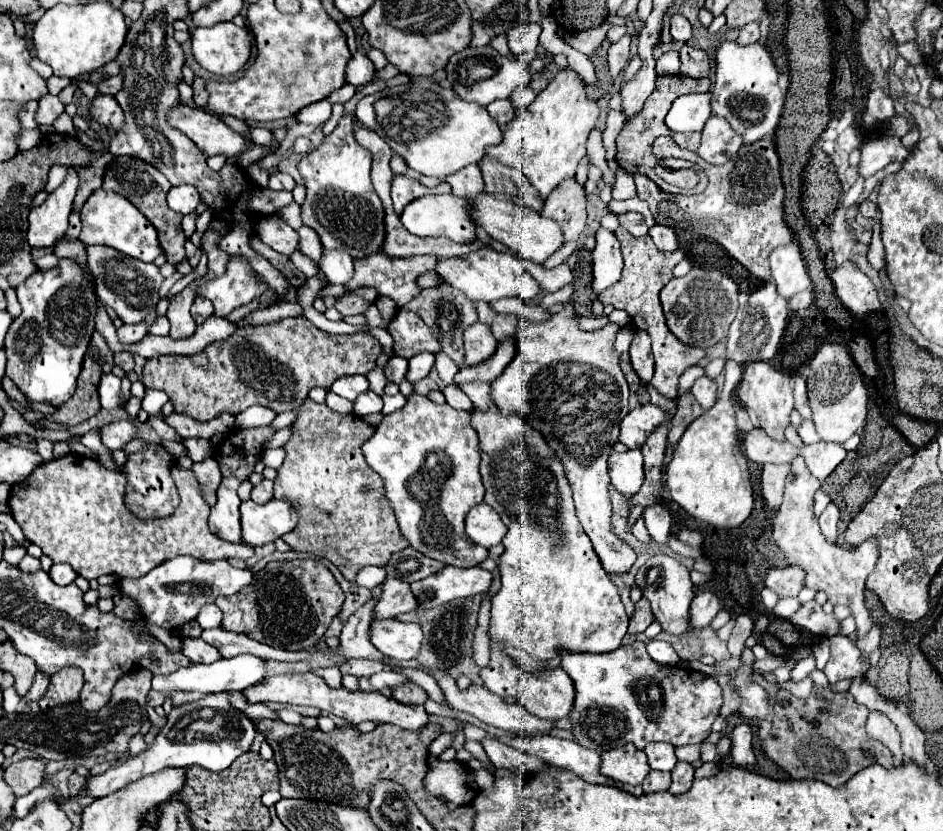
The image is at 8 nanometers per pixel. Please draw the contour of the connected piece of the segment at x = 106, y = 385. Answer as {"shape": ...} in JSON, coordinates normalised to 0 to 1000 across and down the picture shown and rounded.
{"shape":[[[119,449],[108,451],[106,463],[104,463],[104,473],[106,473],[106,487],[108,487],[108,492],[129,492],[127,454],[123,454]]]}

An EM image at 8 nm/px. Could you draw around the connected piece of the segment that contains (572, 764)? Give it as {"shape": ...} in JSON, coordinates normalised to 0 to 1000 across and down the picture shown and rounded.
{"shape":[[[545,884],[541,889],[541,897],[551,901],[554,906],[573,911],[575,916],[587,921],[587,923],[598,923],[615,933],[624,942],[638,942],[645,945],[651,937],[643,937],[634,923],[636,923],[636,906],[630,901],[621,901],[613,897],[611,892],[600,892],[592,889],[585,884],[571,884],[571,887],[551,887]]]}

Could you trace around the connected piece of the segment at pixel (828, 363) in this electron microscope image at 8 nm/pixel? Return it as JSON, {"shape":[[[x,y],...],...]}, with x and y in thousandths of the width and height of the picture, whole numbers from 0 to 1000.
{"shape":[[[880,413],[870,418],[870,422],[857,437],[855,461],[857,461],[857,480],[861,490],[861,507],[872,531],[895,533],[916,514],[920,471],[897,418],[880,415]]]}

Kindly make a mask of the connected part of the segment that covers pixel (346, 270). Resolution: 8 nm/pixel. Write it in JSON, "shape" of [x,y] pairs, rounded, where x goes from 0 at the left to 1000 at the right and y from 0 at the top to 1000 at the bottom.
{"shape":[[[344,302],[339,324],[350,343],[367,343],[375,333],[375,312],[365,302]]]}

